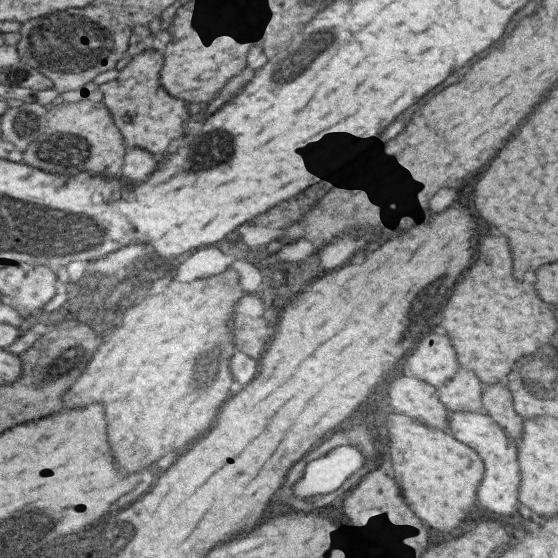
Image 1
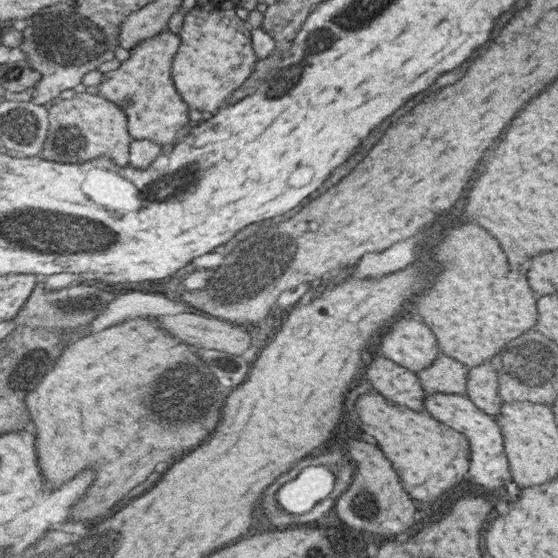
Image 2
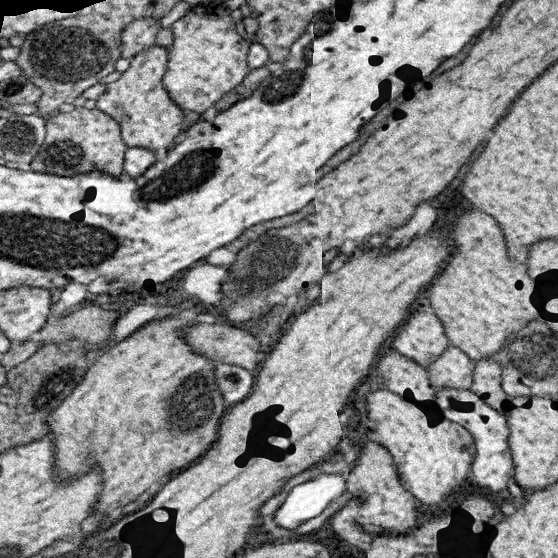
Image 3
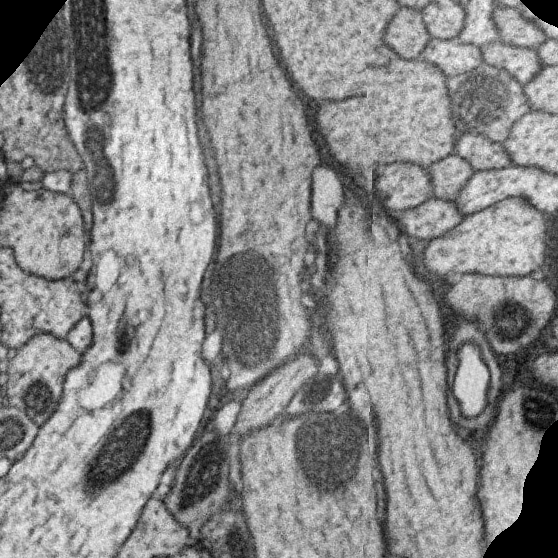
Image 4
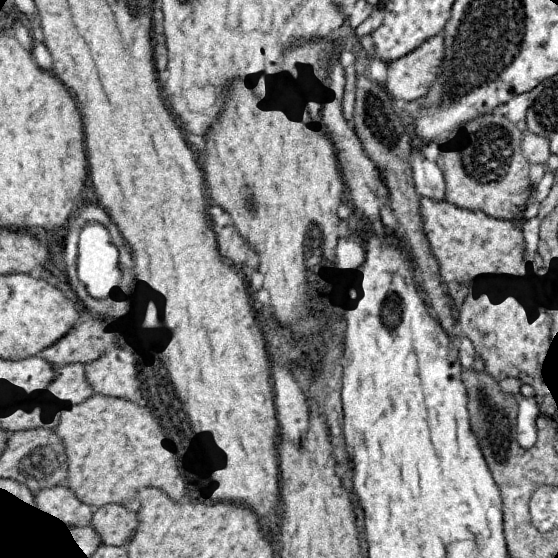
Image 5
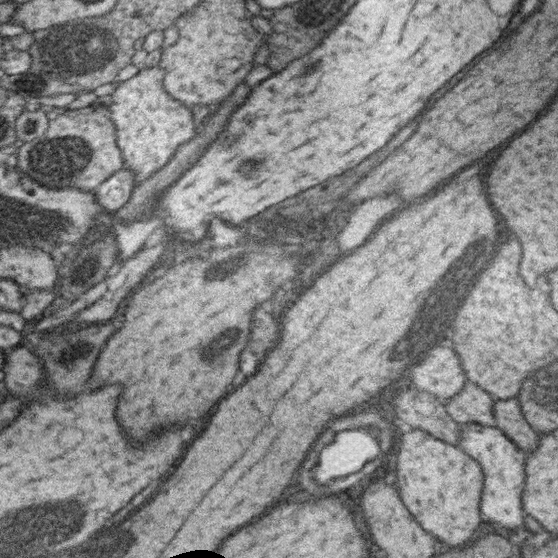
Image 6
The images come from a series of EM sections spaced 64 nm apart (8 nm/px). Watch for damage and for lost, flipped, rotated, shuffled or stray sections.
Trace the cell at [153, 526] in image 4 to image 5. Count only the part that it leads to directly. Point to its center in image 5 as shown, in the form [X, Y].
[410, 77]

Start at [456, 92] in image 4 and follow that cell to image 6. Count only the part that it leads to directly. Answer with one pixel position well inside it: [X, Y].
[552, 396]

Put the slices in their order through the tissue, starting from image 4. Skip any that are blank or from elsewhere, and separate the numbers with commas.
4, 2, 3, 1, 6, 5

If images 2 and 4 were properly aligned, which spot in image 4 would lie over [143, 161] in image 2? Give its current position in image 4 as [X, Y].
[92, 342]

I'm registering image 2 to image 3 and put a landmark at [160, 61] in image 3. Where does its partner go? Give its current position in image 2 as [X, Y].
[169, 56]

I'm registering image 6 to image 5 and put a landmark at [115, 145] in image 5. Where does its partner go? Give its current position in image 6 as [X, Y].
[243, 490]

